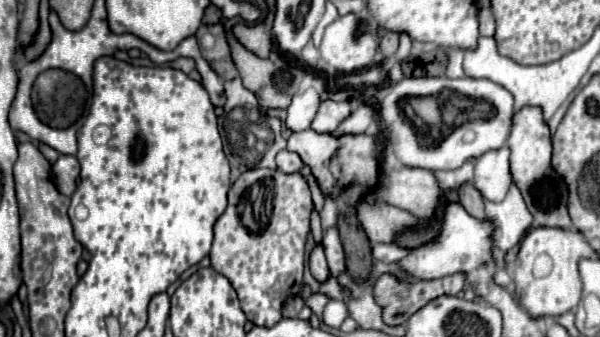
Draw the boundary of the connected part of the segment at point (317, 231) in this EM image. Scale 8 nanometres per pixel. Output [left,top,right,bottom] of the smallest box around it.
[310,208,323,245]

